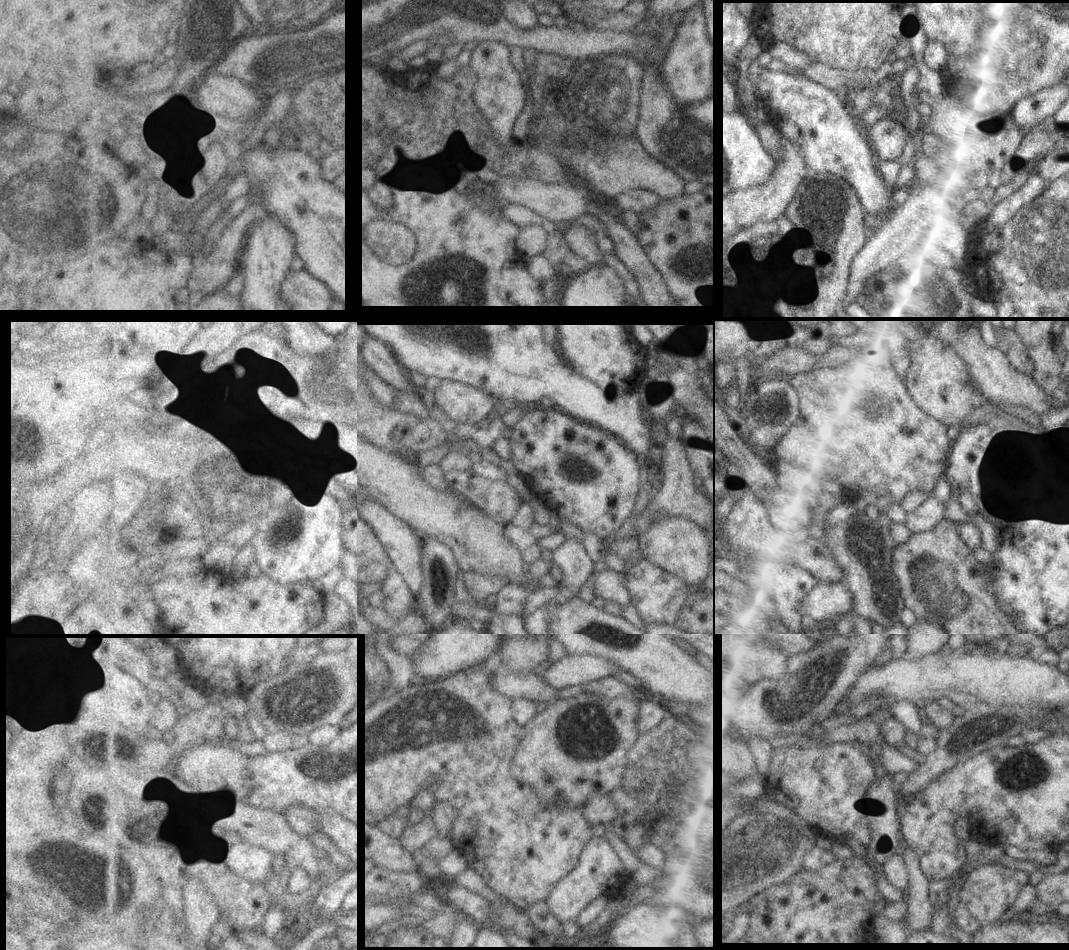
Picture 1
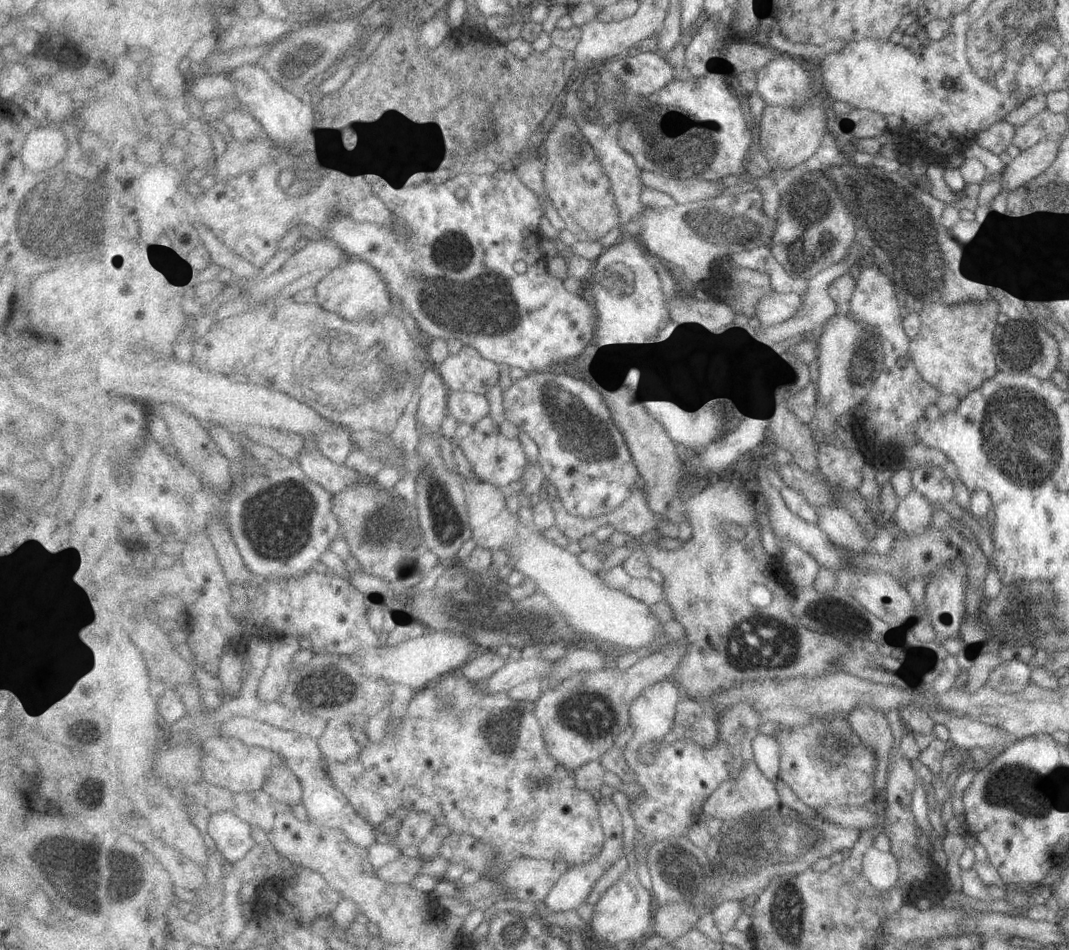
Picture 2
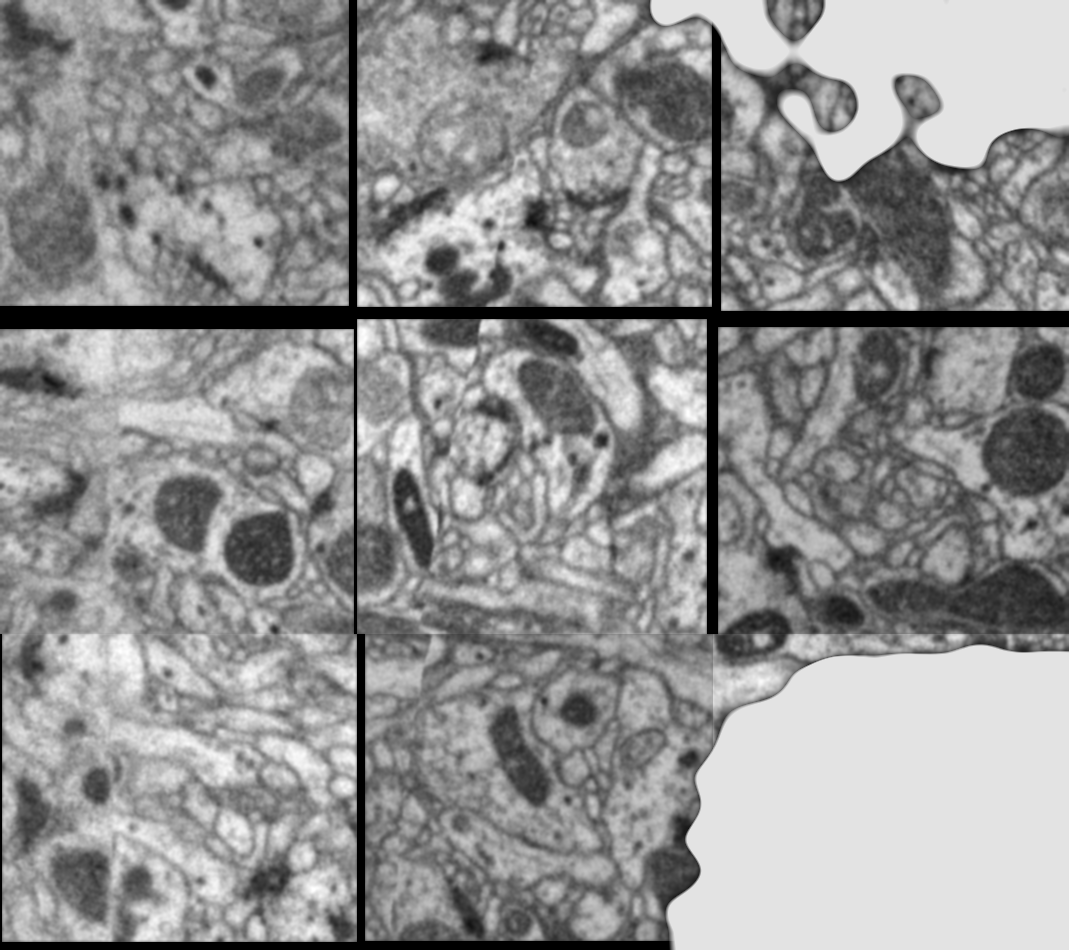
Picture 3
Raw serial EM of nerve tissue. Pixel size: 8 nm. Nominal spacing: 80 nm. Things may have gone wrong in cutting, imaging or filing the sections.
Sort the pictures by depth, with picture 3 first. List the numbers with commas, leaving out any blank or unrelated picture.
3, 2, 1

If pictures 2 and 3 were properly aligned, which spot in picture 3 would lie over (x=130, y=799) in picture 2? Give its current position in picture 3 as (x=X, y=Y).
(x=135, y=804)

